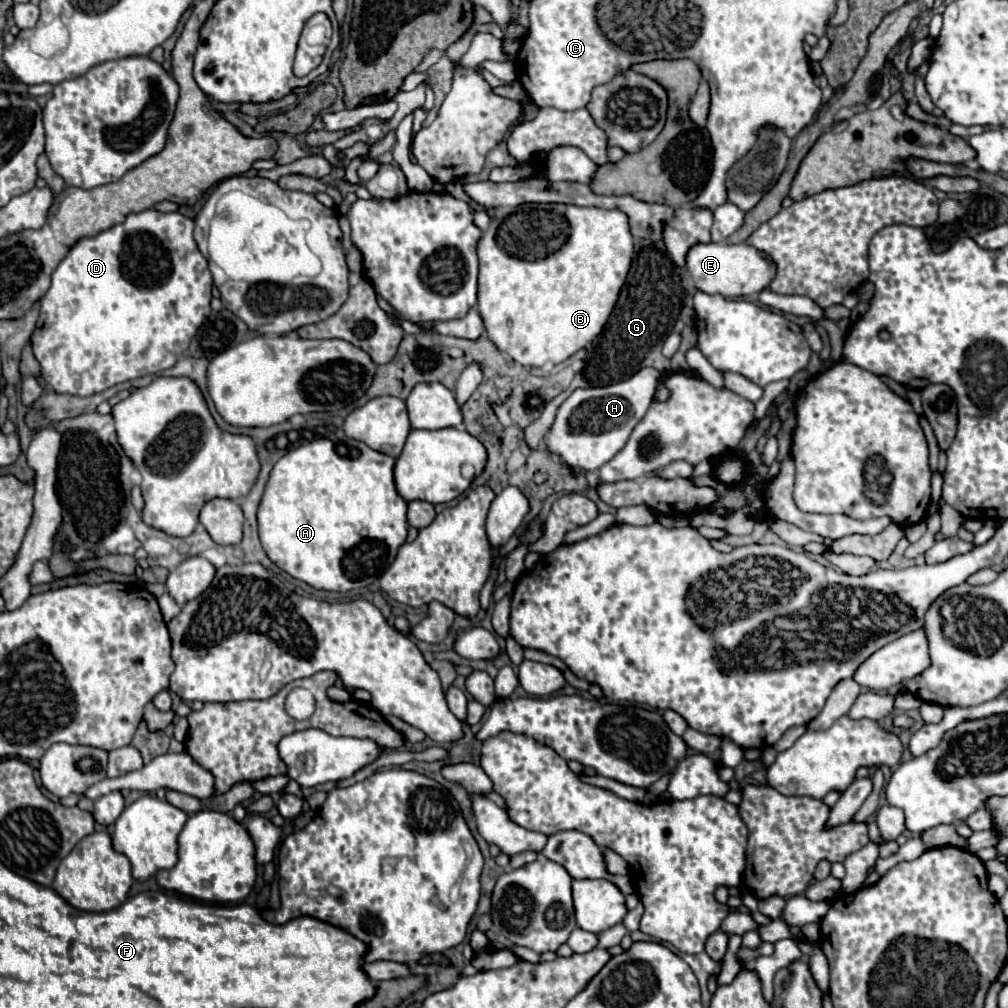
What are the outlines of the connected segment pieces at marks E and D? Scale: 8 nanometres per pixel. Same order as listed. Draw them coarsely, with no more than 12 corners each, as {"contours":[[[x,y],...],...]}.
{"contours":[[[699,243],[685,269],[703,293],[751,297],[775,277],[747,243]],[[193,219],[77,241],[31,335],[85,397],[173,367],[211,313]]]}

